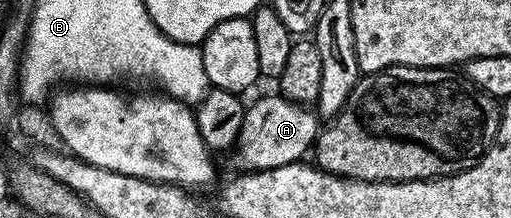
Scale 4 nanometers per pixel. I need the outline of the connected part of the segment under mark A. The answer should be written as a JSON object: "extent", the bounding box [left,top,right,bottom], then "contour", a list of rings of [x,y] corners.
{"extent":[231,93,321,173],"contour":[[[277,93],[261,97],[244,110],[241,133],[233,149],[235,155],[231,163],[238,172],[250,173],[300,162],[318,140],[321,129],[318,121],[318,114],[314,110],[291,103]]]}

